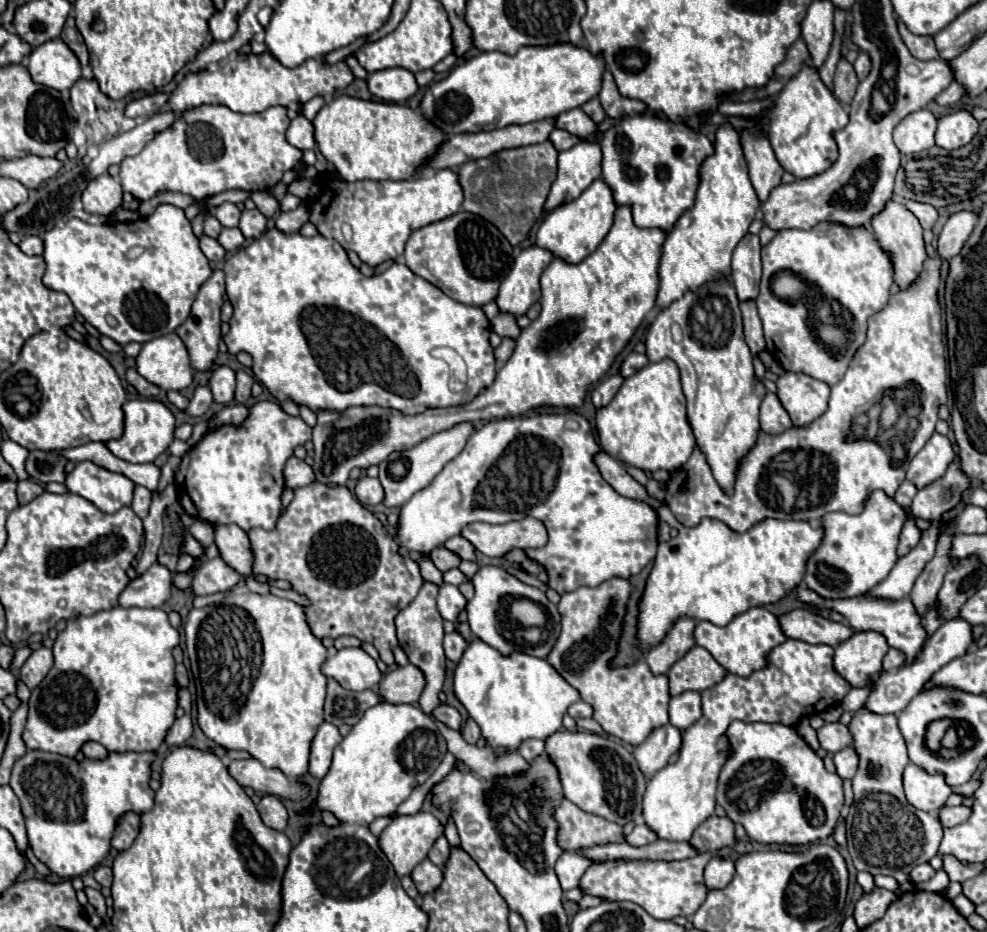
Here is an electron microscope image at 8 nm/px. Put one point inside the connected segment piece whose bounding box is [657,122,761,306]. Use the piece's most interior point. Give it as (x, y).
(699, 247)

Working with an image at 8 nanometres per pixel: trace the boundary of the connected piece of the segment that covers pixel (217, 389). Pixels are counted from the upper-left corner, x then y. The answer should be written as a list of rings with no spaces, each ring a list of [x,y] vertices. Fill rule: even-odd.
[[[219,366],[209,380],[209,388],[213,392],[213,400],[217,404],[231,404],[233,402],[233,394],[235,394],[235,370],[231,370],[229,366]]]

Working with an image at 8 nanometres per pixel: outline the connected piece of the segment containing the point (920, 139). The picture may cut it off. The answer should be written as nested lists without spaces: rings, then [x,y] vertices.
[[[917,110],[905,116],[895,132],[893,140],[901,154],[913,154],[935,146],[935,128],[937,120],[929,110]]]

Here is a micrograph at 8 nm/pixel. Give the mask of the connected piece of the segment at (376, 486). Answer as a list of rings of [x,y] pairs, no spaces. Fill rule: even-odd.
[[[363,476],[363,478],[357,482],[355,494],[357,494],[359,502],[365,504],[365,506],[377,506],[377,504],[381,504],[383,498],[385,498],[385,490],[383,490],[381,482],[379,482],[377,478],[369,478],[369,476]]]

